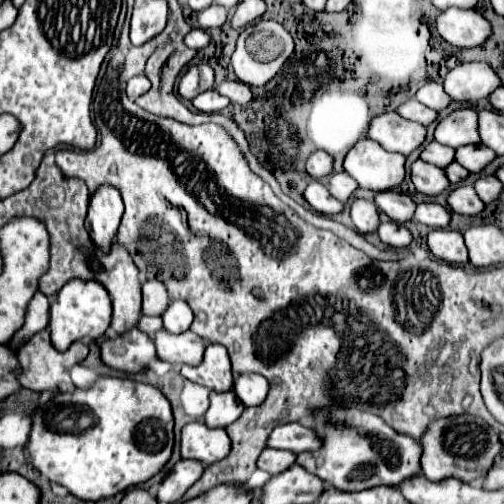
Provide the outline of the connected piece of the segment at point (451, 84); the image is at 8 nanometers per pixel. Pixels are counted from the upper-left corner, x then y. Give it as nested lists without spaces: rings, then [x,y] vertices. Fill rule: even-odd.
[[[482,62],[458,64],[448,72],[444,80],[444,90],[452,96],[452,100],[460,102],[476,102],[480,98],[488,98],[498,86],[500,76],[492,66]]]

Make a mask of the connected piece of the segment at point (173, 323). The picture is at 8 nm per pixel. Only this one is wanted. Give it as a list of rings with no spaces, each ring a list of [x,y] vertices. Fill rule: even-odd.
[[[174,300],[168,310],[164,312],[162,320],[164,320],[164,328],[172,334],[180,334],[180,332],[186,332],[192,324],[192,310],[186,302],[180,302],[180,300]]]

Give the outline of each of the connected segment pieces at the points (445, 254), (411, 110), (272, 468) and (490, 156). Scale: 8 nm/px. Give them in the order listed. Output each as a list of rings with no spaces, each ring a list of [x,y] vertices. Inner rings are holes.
[[[432,230],[428,234],[430,252],[450,264],[468,264],[468,250],[460,232],[454,230]]]
[[[414,98],[408,100],[408,102],[404,102],[404,104],[398,108],[398,112],[400,112],[402,118],[420,122],[422,126],[428,126],[428,124],[432,124],[432,122],[438,118],[438,112],[436,112],[436,110],[426,108],[424,104],[420,104],[420,102],[414,100]]]
[[[266,448],[260,454],[260,458],[258,458],[258,468],[266,470],[270,476],[276,476],[276,474],[288,470],[288,466],[292,466],[294,462],[296,462],[296,454],[294,452]]]
[[[468,144],[456,150],[456,162],[464,166],[468,172],[482,172],[494,158],[496,158],[494,150],[488,150],[488,146],[482,144],[480,146]]]

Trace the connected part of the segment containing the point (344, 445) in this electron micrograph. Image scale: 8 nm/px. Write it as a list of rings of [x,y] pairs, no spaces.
[[[324,408],[316,410],[316,434],[324,446],[318,452],[298,454],[298,464],[318,474],[338,490],[360,492],[374,486],[398,486],[404,478],[420,474],[420,444],[408,434],[398,434],[380,416],[358,408]]]

